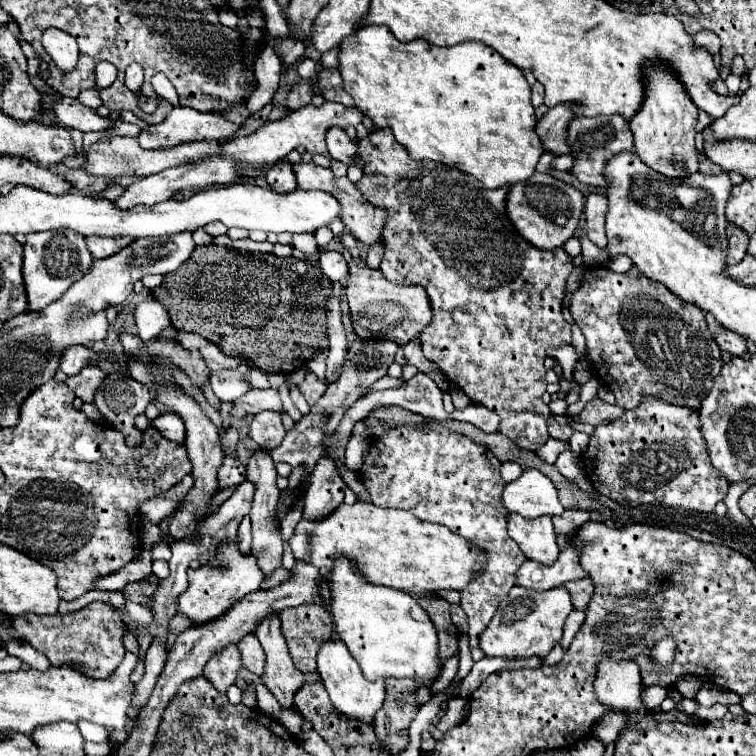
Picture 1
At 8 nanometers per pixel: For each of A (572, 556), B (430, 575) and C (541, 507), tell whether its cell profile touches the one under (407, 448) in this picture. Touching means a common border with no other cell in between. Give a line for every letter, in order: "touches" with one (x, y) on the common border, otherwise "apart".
A: touches (517, 571)
B: touches (447, 528)
C: touches (502, 500)

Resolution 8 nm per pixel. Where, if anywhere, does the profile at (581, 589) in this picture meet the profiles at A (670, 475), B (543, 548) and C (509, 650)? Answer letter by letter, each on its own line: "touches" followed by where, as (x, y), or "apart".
A: apart
B: apart
C: touches (570, 595)

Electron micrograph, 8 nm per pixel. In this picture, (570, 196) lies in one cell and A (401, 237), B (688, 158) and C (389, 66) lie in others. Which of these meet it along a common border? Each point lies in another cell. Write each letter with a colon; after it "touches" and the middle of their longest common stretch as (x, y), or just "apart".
A: touches (520, 232)
B: apart
C: touches (523, 180)

